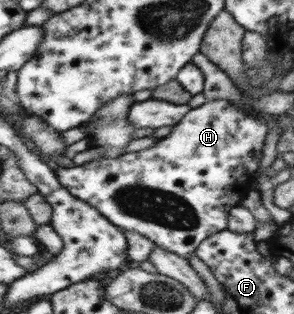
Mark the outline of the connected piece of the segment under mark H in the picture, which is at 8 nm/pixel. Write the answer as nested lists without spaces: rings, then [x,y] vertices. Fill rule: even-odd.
[[[225,100],[207,101],[204,105],[197,108],[190,109],[172,128],[172,131],[163,139],[157,139],[153,146],[140,150],[140,152],[128,152],[128,154],[121,154],[116,158],[104,157],[91,162],[86,162],[82,166],[74,166],[73,168],[62,168],[54,171],[60,184],[66,188],[74,197],[87,202],[96,207],[98,212],[105,216],[114,226],[128,231],[134,231],[138,234],[147,236],[154,244],[173,252],[175,255],[182,256],[188,259],[188,256],[195,254],[196,247],[209,236],[214,233],[226,230],[226,223],[228,222],[228,213],[233,206],[241,204],[242,199],[246,198],[246,194],[252,188],[252,181],[254,180],[254,173],[258,170],[261,159],[263,158],[264,140],[268,136],[271,125],[269,125],[271,117],[265,115],[264,117],[256,117],[248,111],[237,106],[232,105],[231,102]]]

